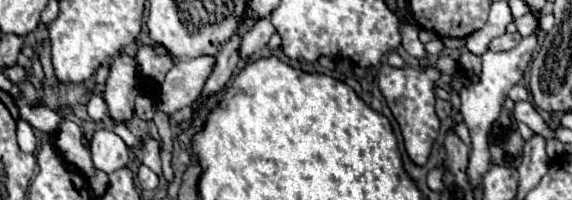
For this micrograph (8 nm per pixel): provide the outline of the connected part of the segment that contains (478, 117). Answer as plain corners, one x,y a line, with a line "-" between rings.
537,32
525,36
513,50
509,52
485,52
483,54
483,72
481,72
481,82
475,86
465,86
461,90
461,114
463,120
471,132
471,144
473,144
473,152
469,156
469,166
467,166
467,174
471,184
479,184
481,182
481,174
485,174
491,166
489,162
489,148
487,148
487,134
493,126
493,122
499,118
501,112
501,104
509,92
511,86
515,86
521,78
525,68
531,62
533,50
537,46

